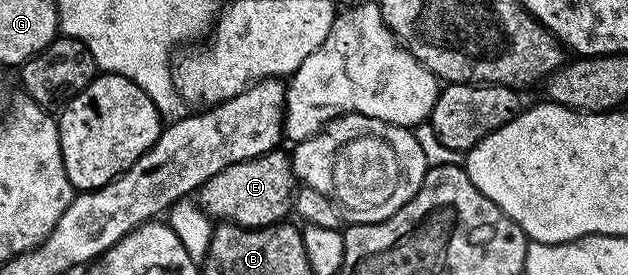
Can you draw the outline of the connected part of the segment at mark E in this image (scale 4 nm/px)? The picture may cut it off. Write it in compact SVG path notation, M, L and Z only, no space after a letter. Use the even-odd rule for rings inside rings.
M282 151L265 153L256 159L248 159L240 163L232 163L232 167L224 167L220 175L212 175L212 179L204 182L196 194L197 204L207 217L218 223L243 225L246 229L263 229L266 225L277 225L292 205L292 198L296 192L296 178L291 158Z

